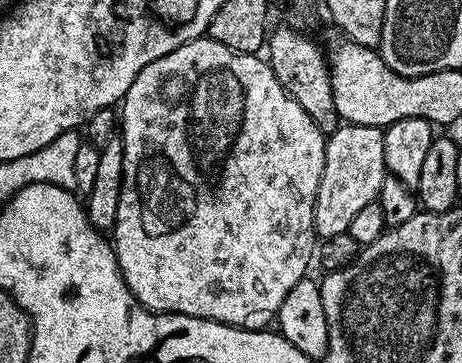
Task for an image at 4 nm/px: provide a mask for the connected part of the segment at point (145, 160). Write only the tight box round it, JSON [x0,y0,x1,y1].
[114,43,326,331]

